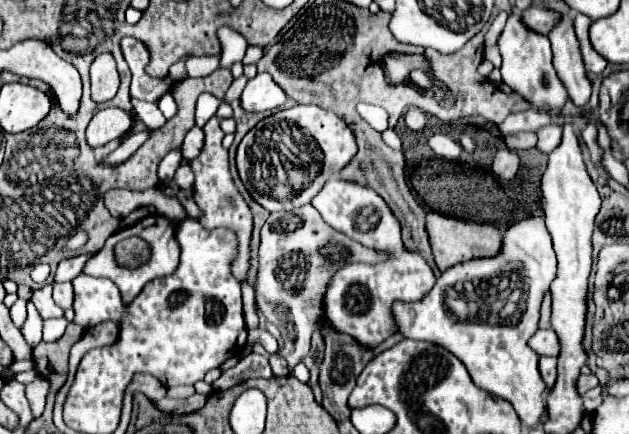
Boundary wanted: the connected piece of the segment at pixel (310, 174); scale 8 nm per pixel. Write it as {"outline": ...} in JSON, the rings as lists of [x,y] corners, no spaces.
{"outline":[[[294,105],[262,119],[238,145],[238,171],[250,195],[268,211],[292,211],[314,199],[324,183],[358,153],[352,129],[318,105]]]}

